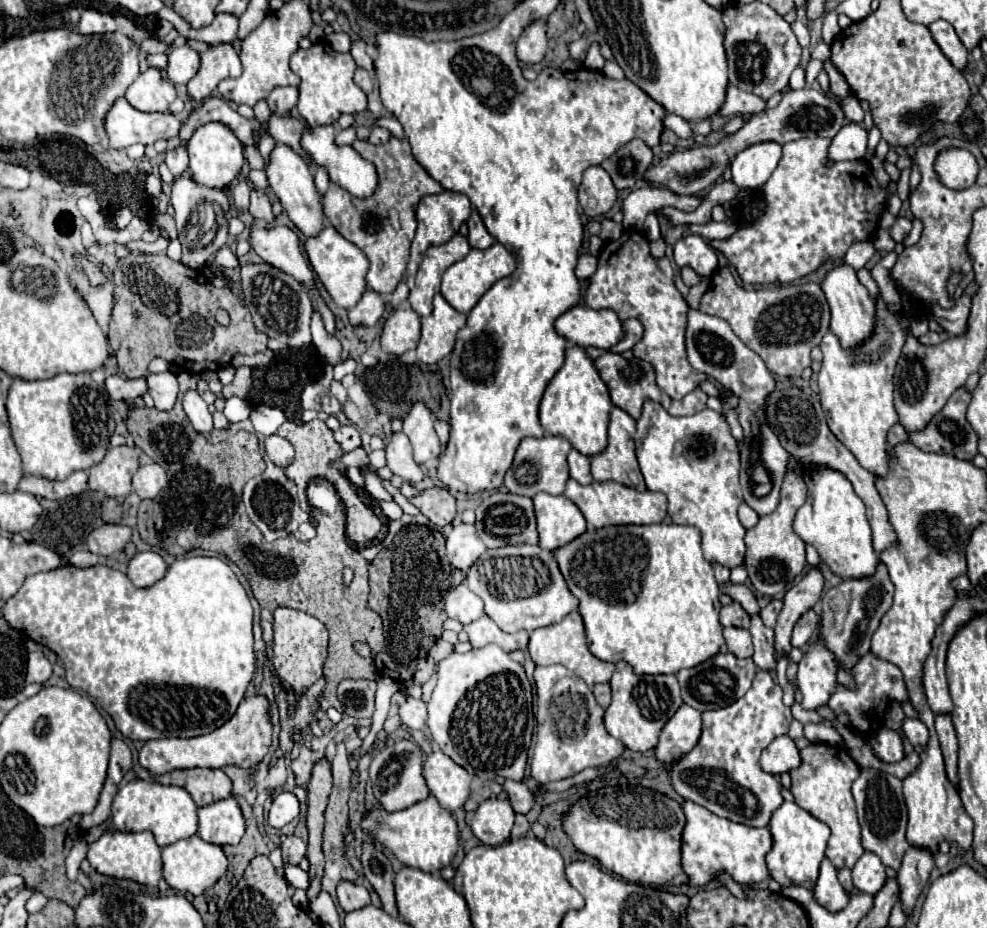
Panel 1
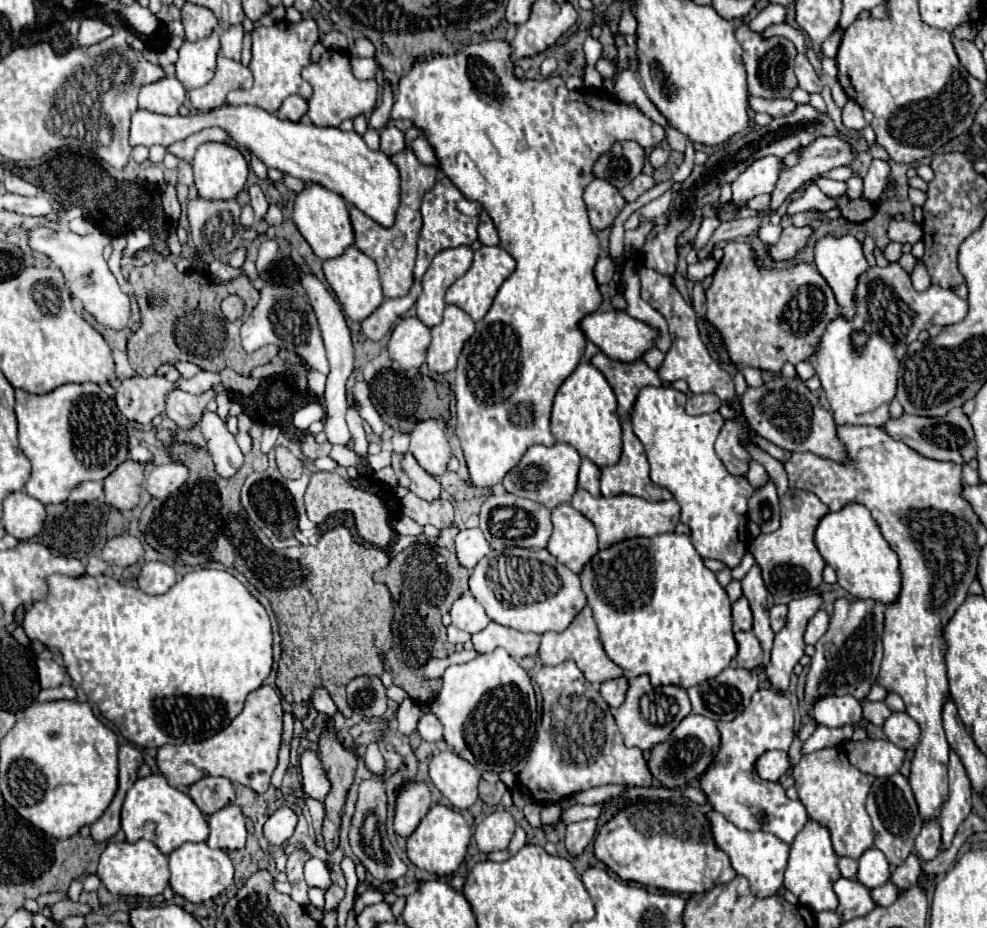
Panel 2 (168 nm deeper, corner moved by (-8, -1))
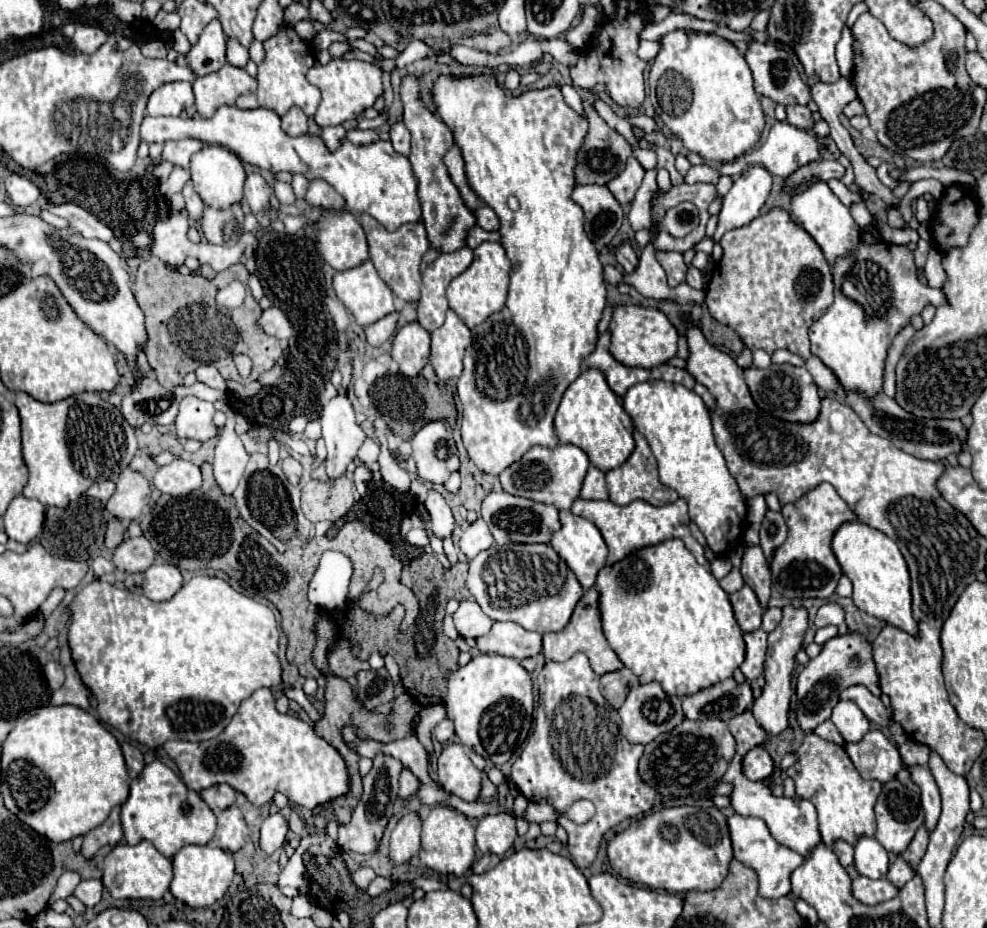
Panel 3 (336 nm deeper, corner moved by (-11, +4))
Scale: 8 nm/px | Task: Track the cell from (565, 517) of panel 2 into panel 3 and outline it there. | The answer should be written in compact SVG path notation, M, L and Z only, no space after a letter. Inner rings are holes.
M561 510L559 518L561 518L561 528L553 534L551 546L567 562L567 566L573 570L573 574L577 576L581 586L585 590L589 590L595 584L597 572L607 562L607 544L605 544L603 536L601 536L599 528L593 522L589 522L589 520L581 518L581 516L573 516L569 510Z

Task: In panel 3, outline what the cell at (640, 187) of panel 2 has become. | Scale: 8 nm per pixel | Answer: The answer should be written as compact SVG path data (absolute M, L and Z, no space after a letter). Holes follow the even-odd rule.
M631 156L631 158L627 160L625 172L621 172L617 178L613 178L613 180L607 184L607 188L613 192L613 196L615 196L621 204L629 204L629 202L633 202L635 192L637 192L637 188L641 186L643 176L645 176L643 166L637 162L635 156Z

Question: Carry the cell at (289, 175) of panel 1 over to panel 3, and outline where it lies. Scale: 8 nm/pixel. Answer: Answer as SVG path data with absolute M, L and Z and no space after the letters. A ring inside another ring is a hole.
M327 210L313 222L313 228L317 230L319 254L333 270L347 270L369 258L363 228L349 210Z

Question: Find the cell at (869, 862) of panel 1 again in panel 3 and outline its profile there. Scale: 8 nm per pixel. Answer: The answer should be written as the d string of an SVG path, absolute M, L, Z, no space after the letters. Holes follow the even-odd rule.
M863 836L857 842L857 872L867 878L883 878L889 870L889 854L875 840Z

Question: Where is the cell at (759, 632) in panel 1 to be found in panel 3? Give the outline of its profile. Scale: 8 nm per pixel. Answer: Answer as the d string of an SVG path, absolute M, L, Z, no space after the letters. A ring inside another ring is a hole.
M751 546L745 550L741 574L745 584L753 588L753 592L757 594L763 610L767 610L767 602L771 596L771 572L769 566L765 564L765 554L761 552L759 546Z

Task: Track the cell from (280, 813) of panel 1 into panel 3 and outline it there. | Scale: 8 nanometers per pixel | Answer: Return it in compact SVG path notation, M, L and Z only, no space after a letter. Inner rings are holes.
M281 812L271 814L261 826L261 850L265 854L273 854L285 844L289 832L289 822Z

